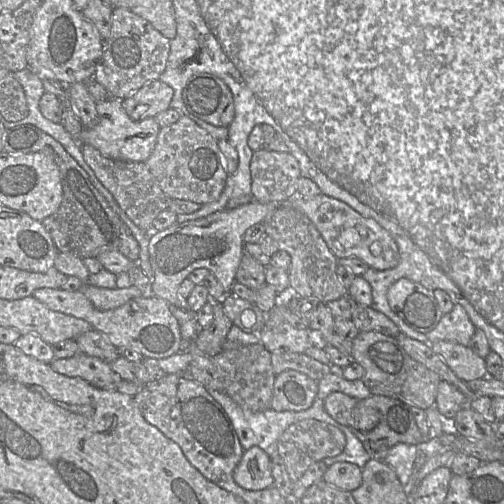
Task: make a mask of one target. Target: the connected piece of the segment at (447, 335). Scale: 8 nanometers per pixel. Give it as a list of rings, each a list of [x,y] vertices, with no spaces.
[[[454,304],[451,312],[443,314],[437,326],[429,333],[428,342],[450,341],[464,346],[470,346],[476,331],[464,307]]]

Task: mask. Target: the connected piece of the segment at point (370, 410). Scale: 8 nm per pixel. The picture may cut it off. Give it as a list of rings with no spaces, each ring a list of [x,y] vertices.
[[[372,394],[357,401],[348,427],[361,441],[371,459],[382,461],[389,450],[397,444],[416,445],[432,438],[432,434],[424,435],[420,432],[411,412],[411,406],[395,398]]]

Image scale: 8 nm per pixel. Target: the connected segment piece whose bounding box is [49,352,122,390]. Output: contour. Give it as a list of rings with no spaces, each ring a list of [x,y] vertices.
[[[82,352],[70,358],[53,359],[50,367],[68,377],[80,377],[102,390],[116,390],[121,377],[112,370],[110,363]]]

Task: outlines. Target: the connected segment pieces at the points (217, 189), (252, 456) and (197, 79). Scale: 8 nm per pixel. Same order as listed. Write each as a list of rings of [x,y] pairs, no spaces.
[[[183,115],[177,122],[160,129],[155,147],[145,163],[170,199],[188,200],[201,205],[220,197],[228,177],[217,140]]]
[[[258,446],[245,450],[233,472],[233,478],[247,490],[263,490],[273,486],[270,456]]]
[[[214,74],[192,76],[182,98],[189,112],[213,126],[228,128],[235,117],[232,91]]]

